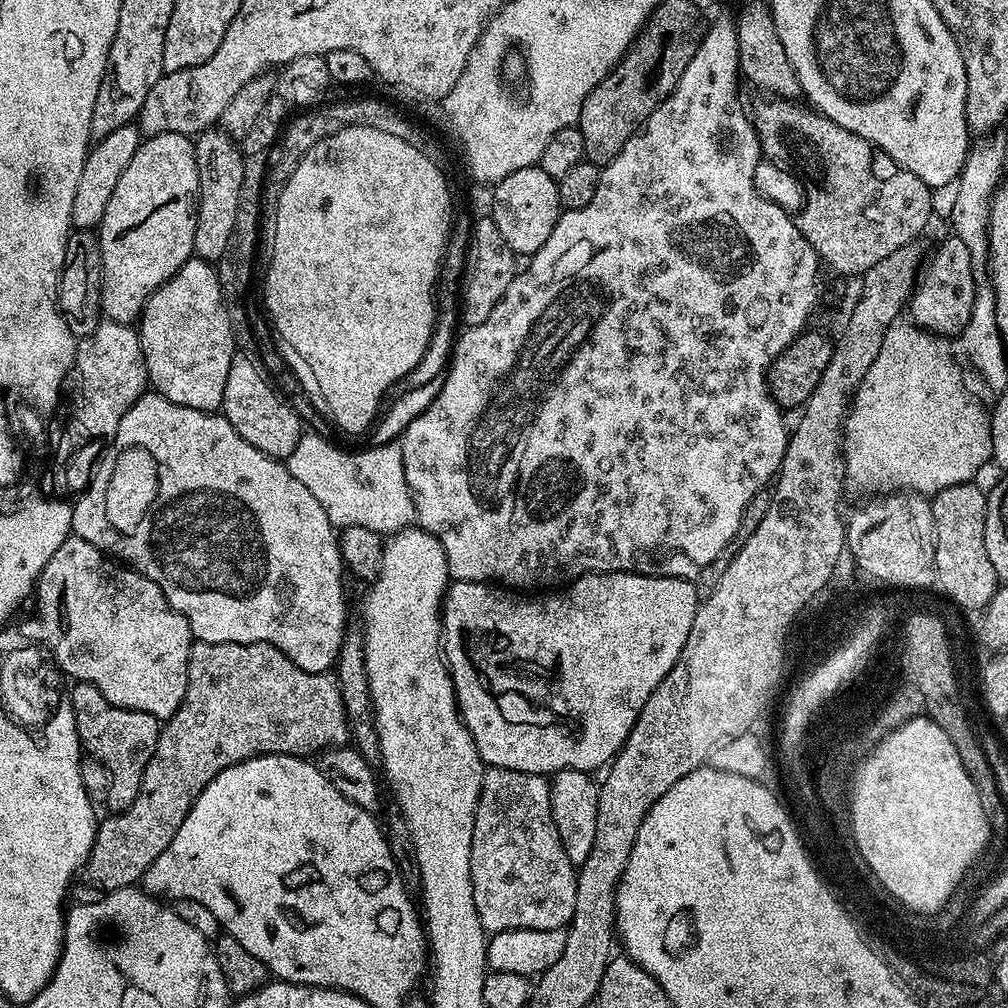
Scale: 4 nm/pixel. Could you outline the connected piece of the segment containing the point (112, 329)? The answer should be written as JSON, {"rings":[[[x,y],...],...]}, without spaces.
{"rings":[[[101,319],[100,325],[77,343],[74,372],[77,377],[80,375],[78,393],[87,399],[87,407],[80,412],[87,435],[115,437],[126,410],[130,410],[149,387],[139,331],[131,324]]]}

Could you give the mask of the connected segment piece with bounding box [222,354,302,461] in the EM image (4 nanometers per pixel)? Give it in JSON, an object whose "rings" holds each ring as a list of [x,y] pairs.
{"rings":[[[238,354],[230,362],[230,374],[226,374],[226,390],[222,415],[228,419],[230,426],[238,430],[238,434],[250,446],[262,450],[262,454],[273,456],[283,461],[298,446],[302,435],[302,421],[293,405],[287,404],[272,389],[272,384],[260,373],[260,364]]]}

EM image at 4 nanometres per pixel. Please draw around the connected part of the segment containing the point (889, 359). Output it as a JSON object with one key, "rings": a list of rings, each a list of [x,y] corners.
{"rings":[[[897,322],[891,328],[887,328],[882,338],[882,350],[878,350],[878,358],[874,358],[874,364],[866,370],[862,382],[856,387],[856,392],[849,405],[847,416],[844,417],[844,427],[841,433],[841,451],[844,454],[844,471],[849,485],[861,488],[868,494],[891,494],[901,490],[915,492],[925,498],[931,498],[937,492],[946,490],[946,486],[958,486],[959,484],[971,483],[976,472],[982,465],[991,459],[992,455],[992,429],[991,419],[986,408],[972,396],[968,390],[961,368],[958,366],[952,348],[947,339],[929,332],[927,329],[916,327],[911,322]]]}

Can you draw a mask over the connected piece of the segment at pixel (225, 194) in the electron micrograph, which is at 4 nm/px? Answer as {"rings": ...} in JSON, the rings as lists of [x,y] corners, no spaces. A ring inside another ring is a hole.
{"rings":[[[223,130],[201,132],[195,137],[194,143],[200,199],[196,201],[196,229],[192,250],[201,260],[218,262],[222,254],[226,254],[226,246],[229,245],[229,237],[233,233],[246,156],[241,145]]]}

